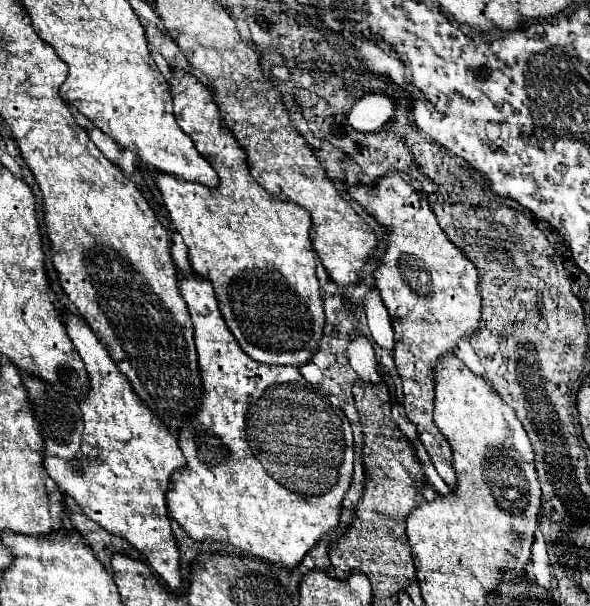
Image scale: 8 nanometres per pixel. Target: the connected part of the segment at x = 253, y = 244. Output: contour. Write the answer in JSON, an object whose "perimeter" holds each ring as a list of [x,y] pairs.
{"perimeter":[[[171,68],[169,86],[173,94],[173,114],[179,128],[191,136],[197,152],[213,166],[219,176],[219,186],[209,188],[205,184],[167,176],[165,172],[153,174],[175,230],[183,236],[189,248],[191,268],[195,274],[207,278],[213,284],[223,320],[245,354],[263,364],[301,366],[311,360],[317,344],[321,342],[321,332],[325,326],[323,300],[319,294],[319,280],[315,276],[315,250],[309,238],[311,216],[299,204],[285,202],[257,184],[249,172],[245,150],[241,150],[233,134],[221,126],[219,108],[203,82],[181,68]]]}

